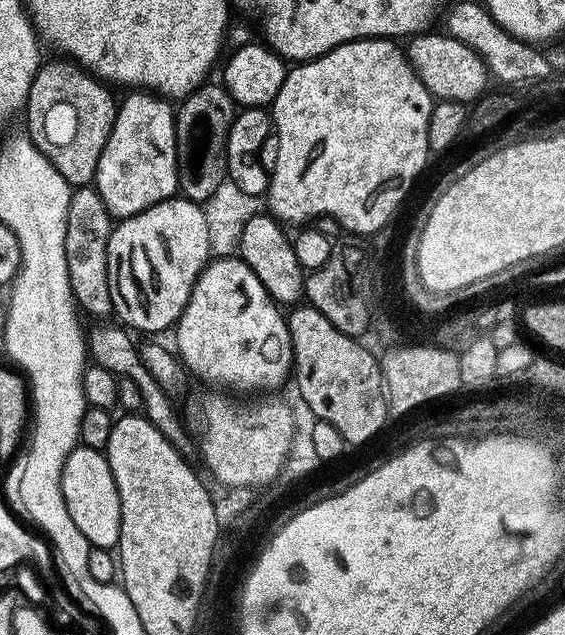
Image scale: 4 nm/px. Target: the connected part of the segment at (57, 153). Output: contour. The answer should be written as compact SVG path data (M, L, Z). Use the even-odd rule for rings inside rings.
M66 58L43 63L24 109L29 135L74 190L93 185L105 147L112 138L119 101L103 81Z

